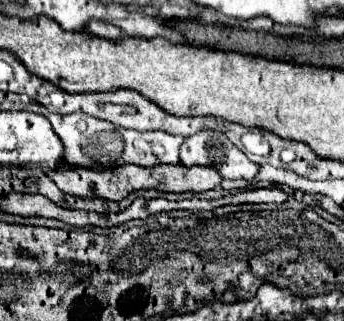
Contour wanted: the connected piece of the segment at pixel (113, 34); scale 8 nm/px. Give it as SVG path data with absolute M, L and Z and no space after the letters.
M92 20L92 22L88 24L88 32L92 32L92 34L98 36L98 38L108 38L108 40L112 40L112 38L116 40L116 38L122 36L122 32L120 32L118 26L112 26L112 24L102 22L102 20Z

